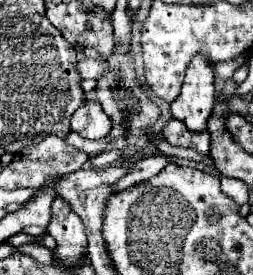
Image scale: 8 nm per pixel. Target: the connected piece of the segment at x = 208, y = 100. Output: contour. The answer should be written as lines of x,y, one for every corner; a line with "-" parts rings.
202,53
194,55
188,63
180,95
172,101
170,109
174,119
186,123
190,131
206,129
206,119
212,113
214,95
214,65

